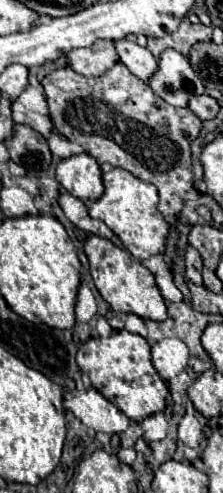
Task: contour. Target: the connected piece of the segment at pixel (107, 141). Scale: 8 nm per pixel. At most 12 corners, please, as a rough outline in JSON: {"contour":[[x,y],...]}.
{"contour":[[116,63],[42,81],[50,119],[98,163],[192,191],[192,111]]}

